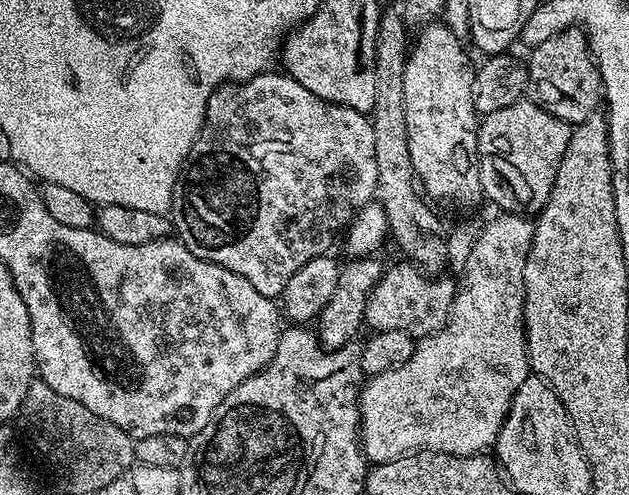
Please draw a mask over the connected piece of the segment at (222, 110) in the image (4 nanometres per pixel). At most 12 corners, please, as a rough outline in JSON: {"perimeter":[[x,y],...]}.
{"perimeter":[[209,96],[169,217],[282,295],[376,197],[371,119]]}

